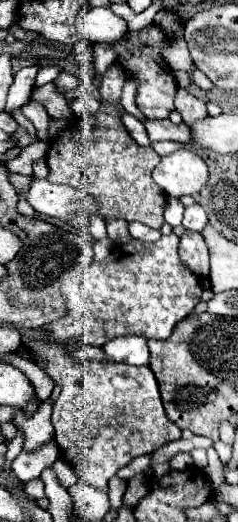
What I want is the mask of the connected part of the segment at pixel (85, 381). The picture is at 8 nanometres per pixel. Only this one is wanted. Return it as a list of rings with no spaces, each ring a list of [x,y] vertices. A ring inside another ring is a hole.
[[[38,341],[38,343],[30,343],[28,347],[38,355],[40,361],[44,361],[42,369],[62,387],[62,393],[52,411],[52,425],[56,429],[54,439],[60,447],[60,453],[72,467],[80,469],[80,465],[82,465],[82,471],[78,471],[78,475],[80,475],[80,479],[84,477],[84,481],[90,483],[92,487],[106,489],[108,479],[112,475],[116,475],[118,469],[126,467],[132,459],[154,453],[162,445],[180,439],[180,429],[164,413],[158,383],[156,383],[156,377],[152,375],[150,367],[126,367],[124,363],[104,365],[104,363],[96,363],[96,361],[94,363],[70,363],[70,359],[66,359],[66,355],[68,355],[66,349],[58,347],[58,343]],[[64,371],[70,373],[70,377],[72,377],[70,381],[60,381],[60,375],[64,375]]]

